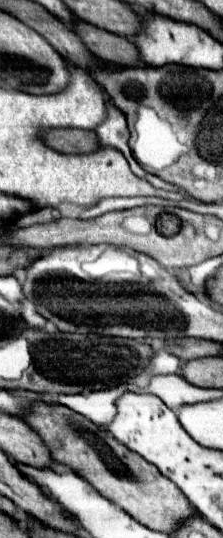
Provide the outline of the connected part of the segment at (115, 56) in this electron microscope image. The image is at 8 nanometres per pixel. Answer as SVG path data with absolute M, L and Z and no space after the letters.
M80 19L72 21L72 29L94 57L108 59L108 61L124 65L124 67L138 65L138 61L140 61L138 51L126 37L110 35L108 31L102 31L100 27L94 27Z

